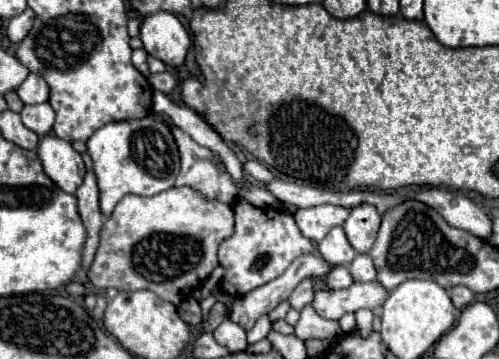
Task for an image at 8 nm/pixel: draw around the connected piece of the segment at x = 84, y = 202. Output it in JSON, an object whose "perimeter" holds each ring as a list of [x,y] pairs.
{"perimeter":[[[87,171],[85,181],[77,189],[75,197],[79,203],[81,221],[83,221],[85,231],[87,231],[85,245],[83,245],[83,261],[81,261],[81,271],[87,273],[91,263],[93,263],[95,249],[99,245],[99,229],[103,225],[103,215],[99,211],[99,191],[97,191],[97,181],[95,181],[93,171]]]}

